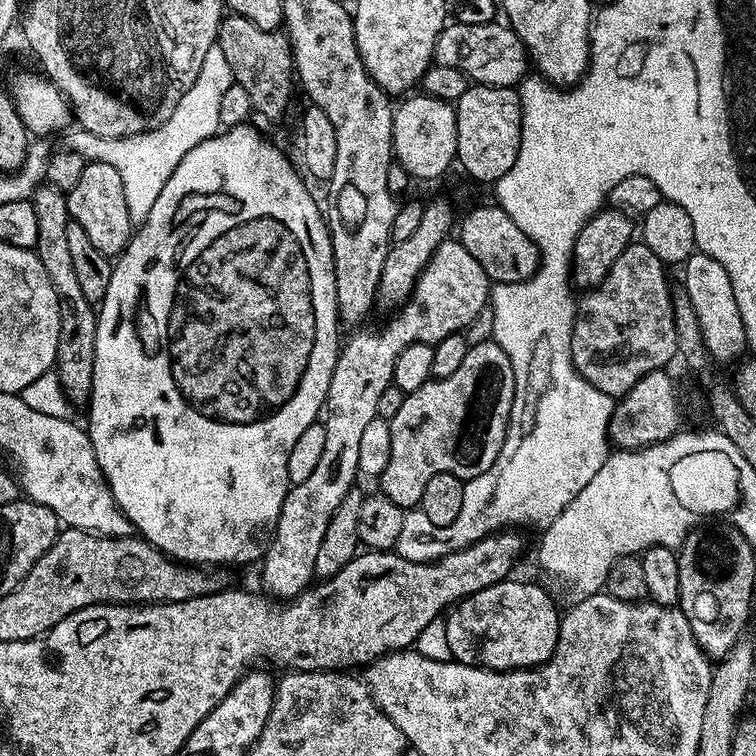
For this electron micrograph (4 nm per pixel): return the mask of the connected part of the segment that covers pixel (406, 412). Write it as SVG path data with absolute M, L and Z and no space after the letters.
M490 339L469 347L462 366L458 366L450 378L427 380L418 390L407 393L398 414L394 414L390 422L390 462L386 462L386 470L378 477L382 495L400 508L411 510L419 505L422 489L434 474L454 474L467 482L490 470L494 458L498 458L498 450L502 450L515 385L514 366L510 366L506 350Z

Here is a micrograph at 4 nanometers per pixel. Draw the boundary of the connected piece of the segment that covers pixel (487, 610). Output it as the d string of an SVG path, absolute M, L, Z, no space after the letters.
M509 578L466 596L447 613L444 625L452 659L482 668L537 668L554 654L561 613L544 588Z

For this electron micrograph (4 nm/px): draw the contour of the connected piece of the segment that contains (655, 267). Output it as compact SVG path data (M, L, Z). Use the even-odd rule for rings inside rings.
M633 242L629 244L626 250L622 250L618 262L614 262L614 266L610 270L610 274L606 274L606 278L598 287L583 293L584 301L581 299L578 304L576 313L576 321L574 322L574 330L572 331L572 365L576 367L580 375L586 377L590 383L598 390L602 390L607 396L619 398L627 394L638 381L651 372L659 372L667 369L668 363L678 356L676 347L676 330L674 328L674 306L672 305L672 289L670 287L670 279L666 273L666 266L658 258L658 254L654 254L654 250L650 250L650 246L646 246L643 242Z

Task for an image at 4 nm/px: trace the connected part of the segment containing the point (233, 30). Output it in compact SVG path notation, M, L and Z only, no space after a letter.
M228 14L220 22L218 43L222 54L226 54L226 62L230 62L234 83L250 94L253 113L268 120L282 119L292 104L292 91L298 88L292 63L292 43L287 35L280 30L262 30L262 26L254 26L250 18Z

